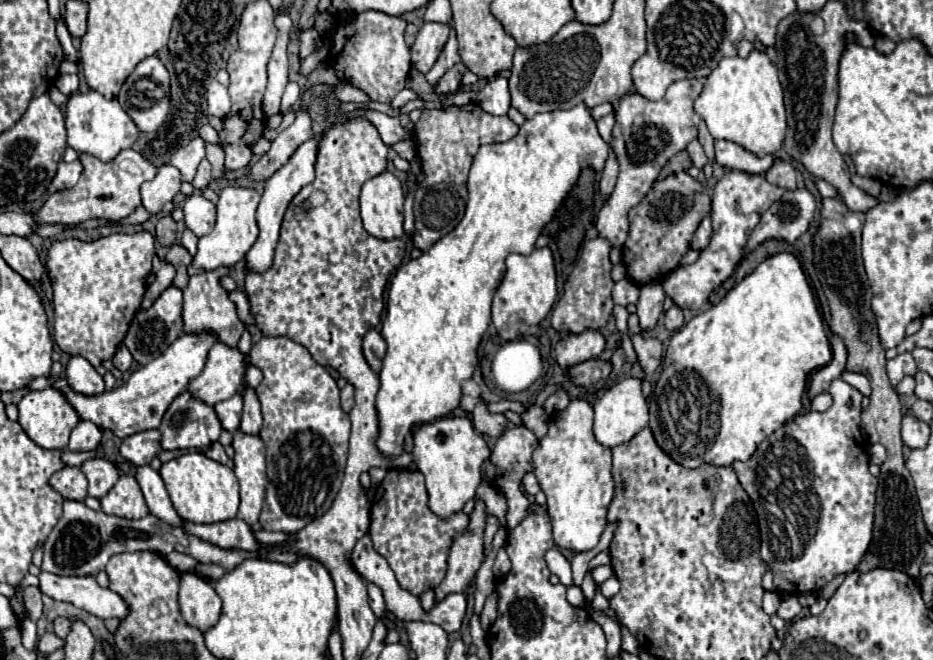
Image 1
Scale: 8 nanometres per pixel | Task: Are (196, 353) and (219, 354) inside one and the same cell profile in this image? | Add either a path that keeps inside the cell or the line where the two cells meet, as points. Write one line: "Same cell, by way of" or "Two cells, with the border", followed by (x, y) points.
Two cells, with the border (187, 391), (190, 382), (204, 370), (208, 352), (218, 341)

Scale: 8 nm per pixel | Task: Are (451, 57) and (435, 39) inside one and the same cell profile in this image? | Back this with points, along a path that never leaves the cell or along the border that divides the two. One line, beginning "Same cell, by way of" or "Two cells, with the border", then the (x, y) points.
Two cells, with the border (426, 75), (432, 69), (432, 66), (434, 66), (436, 60), (440, 57), (441, 51), (444, 49), (444, 46), (448, 41), (451, 29)

